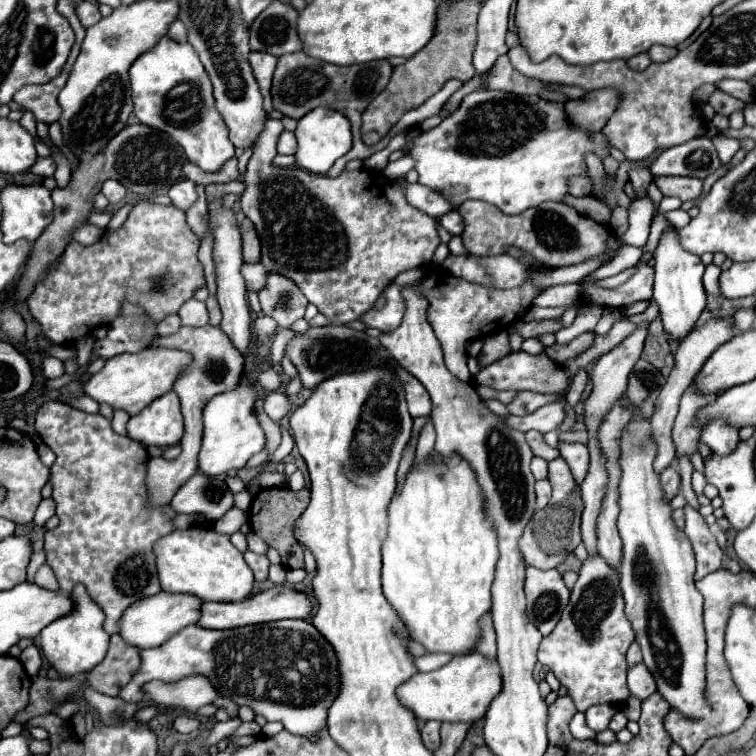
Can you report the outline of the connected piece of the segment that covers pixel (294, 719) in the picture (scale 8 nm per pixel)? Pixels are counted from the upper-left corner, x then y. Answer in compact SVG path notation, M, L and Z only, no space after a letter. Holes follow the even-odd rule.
M284 619L284 621L246 625L246 629L250 631L236 631L236 629L216 631L216 629L204 629L200 625L190 625L184 631L176 633L176 637L162 643L160 647L144 649L140 653L142 655L140 671L132 677L132 683L128 683L128 687L120 689L118 697L122 697L128 703L140 703L144 695L140 693L140 687L148 681L158 679L162 683L174 683L188 675L204 675L216 687L220 697L230 697L236 705L248 705L256 715L266 717L266 721L280 721L284 729L290 731L292 735L318 741L320 731L326 729L326 713L340 691L340 671L338 671L336 651L324 639L324 635L316 631L316 627L314 631L308 631L310 621L302 621L302 619ZM284 621L292 621L290 631L284 631Z

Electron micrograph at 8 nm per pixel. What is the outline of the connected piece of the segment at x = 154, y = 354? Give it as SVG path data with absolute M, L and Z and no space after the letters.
M142 349L138 353L122 353L106 361L106 365L90 375L84 383L84 395L92 397L98 403L106 403L112 409L122 409L128 415L140 413L146 405L150 405L160 395L172 391L172 383L176 375L190 363L190 355L176 349Z

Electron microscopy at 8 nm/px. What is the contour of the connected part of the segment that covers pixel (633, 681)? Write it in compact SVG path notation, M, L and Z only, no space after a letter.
M642 663L628 669L628 689L640 701L644 701L648 695L652 695L656 691L656 683L654 683L650 671Z

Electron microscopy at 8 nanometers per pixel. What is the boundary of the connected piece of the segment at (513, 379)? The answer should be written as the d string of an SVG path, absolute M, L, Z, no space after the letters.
M524 351L510 353L502 357L500 361L480 369L478 375L472 377L474 385L484 385L492 387L496 391L538 391L538 393L554 393L554 391L564 391L566 389L566 375L562 367L552 361L546 355L528 355Z

